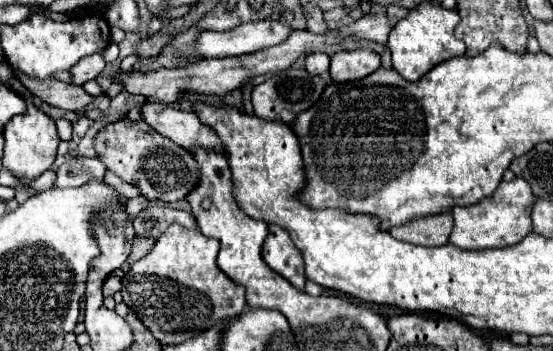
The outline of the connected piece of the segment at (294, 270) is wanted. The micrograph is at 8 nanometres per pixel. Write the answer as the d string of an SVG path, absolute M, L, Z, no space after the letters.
M269 224L269 234L263 244L263 260L283 278L287 278L295 288L303 290L305 284L305 264L303 256L293 244L289 232L281 226Z

